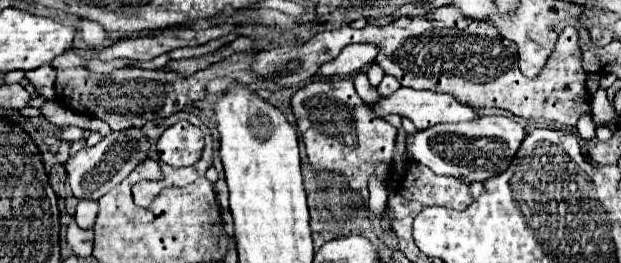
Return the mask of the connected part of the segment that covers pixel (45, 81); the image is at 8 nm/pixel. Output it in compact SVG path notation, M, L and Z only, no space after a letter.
M41 66L41 70L29 70L29 72L25 72L25 78L35 86L39 96L49 100L49 86L55 82L53 66Z

